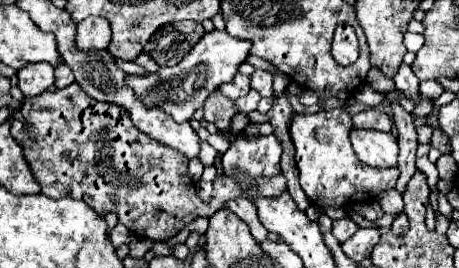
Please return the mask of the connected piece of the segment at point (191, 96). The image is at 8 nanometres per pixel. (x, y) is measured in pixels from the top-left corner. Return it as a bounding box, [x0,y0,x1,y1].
[126,31,250,123]

